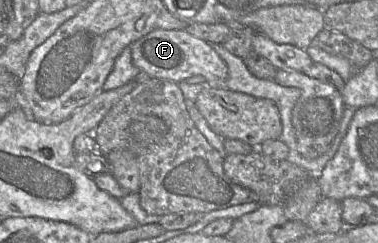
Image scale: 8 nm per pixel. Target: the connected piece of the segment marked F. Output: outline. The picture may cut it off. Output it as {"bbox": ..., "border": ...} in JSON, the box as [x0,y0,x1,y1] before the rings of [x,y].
{"bbox":[131,29,228,88],"border":[[[156,29],[131,45],[133,64],[148,78],[179,83],[192,76],[203,76],[213,88],[225,86],[228,68],[211,44],[185,30]]]}

